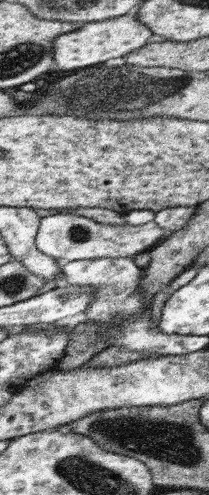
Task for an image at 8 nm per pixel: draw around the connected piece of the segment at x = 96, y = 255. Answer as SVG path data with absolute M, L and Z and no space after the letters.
M57 213L41 218L38 229L37 245L39 251L53 257L64 264L71 261L101 259L103 257L127 257L132 258L137 253L150 251L159 241L167 236L165 229L157 226L155 221L132 226L129 224L117 225L99 223L87 217Z

